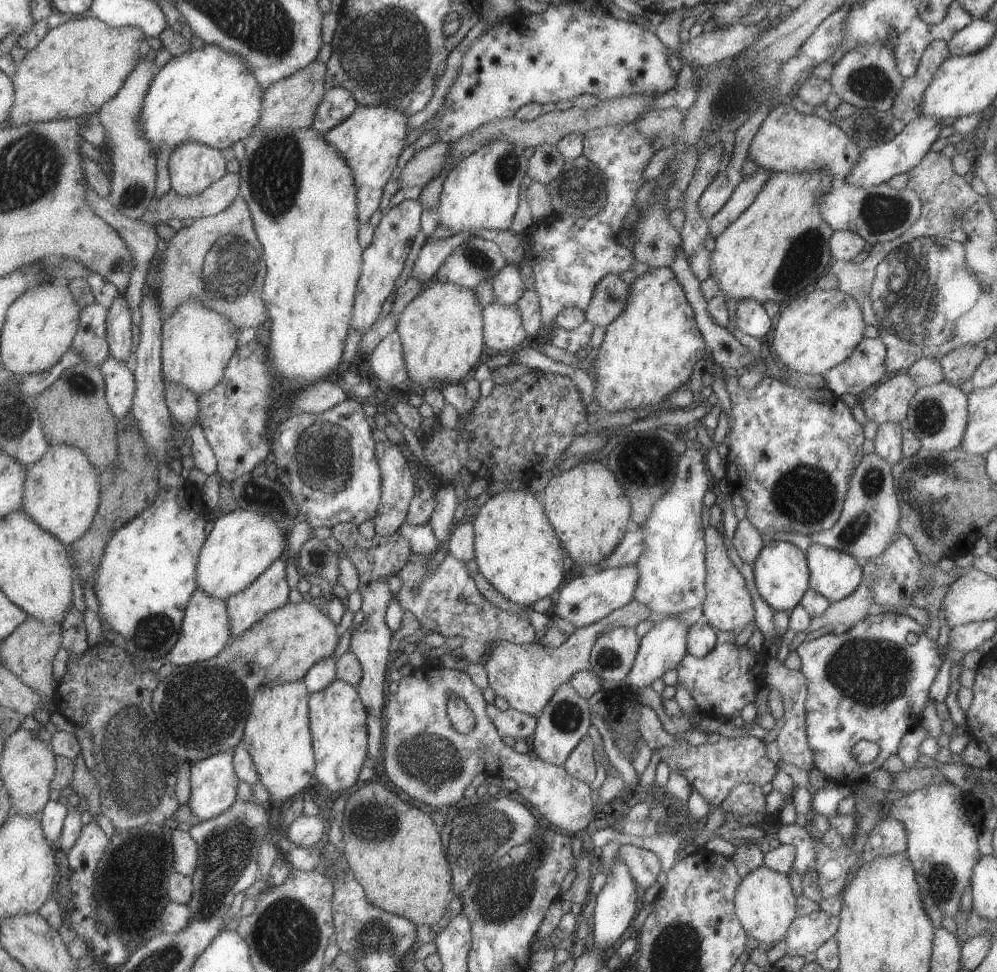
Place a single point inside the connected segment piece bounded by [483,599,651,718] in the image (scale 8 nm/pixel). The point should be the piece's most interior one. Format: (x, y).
(527, 675)

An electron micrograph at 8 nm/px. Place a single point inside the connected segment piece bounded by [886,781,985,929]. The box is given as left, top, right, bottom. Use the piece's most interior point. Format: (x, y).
(942, 822)

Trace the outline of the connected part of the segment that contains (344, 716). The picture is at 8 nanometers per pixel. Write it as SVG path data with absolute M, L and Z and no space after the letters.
M336 679L309 695L309 727L315 754L315 777L332 792L349 792L359 785L358 774L368 763L367 710L358 688Z

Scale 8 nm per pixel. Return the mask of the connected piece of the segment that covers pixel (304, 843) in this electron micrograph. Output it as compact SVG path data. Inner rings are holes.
M302 814L296 818L285 831L285 835L292 843L292 846L317 848L326 838L324 830L327 824L319 815Z

